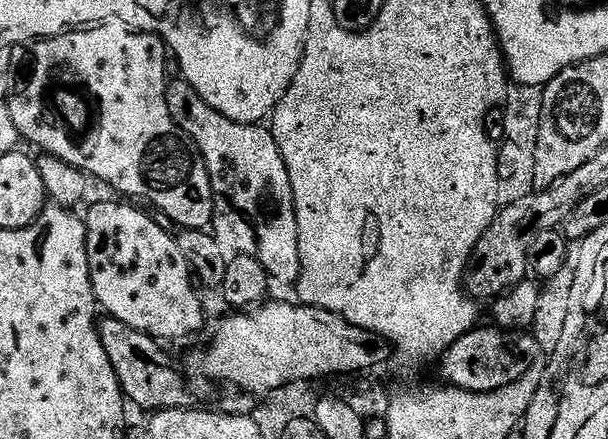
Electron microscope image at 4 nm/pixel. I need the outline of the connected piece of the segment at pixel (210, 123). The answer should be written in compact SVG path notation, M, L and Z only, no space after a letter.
M184 80L171 81L166 96L179 131L192 140L204 169L210 173L210 183L217 195L212 223L214 237L223 247L234 249L235 255L256 255L271 276L282 270L282 258L278 255L281 250L286 250L290 264L297 263L298 221L292 180L273 133L262 124L228 120Z

